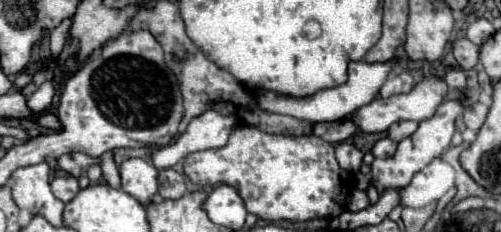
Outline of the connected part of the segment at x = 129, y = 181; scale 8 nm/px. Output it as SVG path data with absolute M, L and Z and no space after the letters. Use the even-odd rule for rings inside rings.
M127 159L119 167L123 191L133 195L139 203L147 203L157 193L157 169L145 159Z

